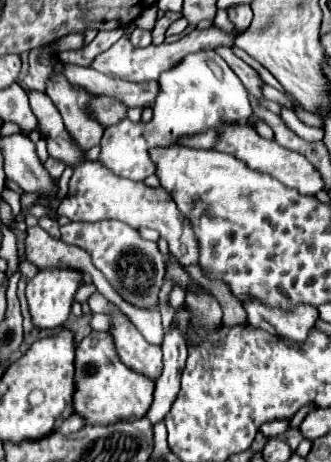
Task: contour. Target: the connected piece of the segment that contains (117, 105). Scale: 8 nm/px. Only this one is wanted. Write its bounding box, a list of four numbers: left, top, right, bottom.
[90,96,126,126]

